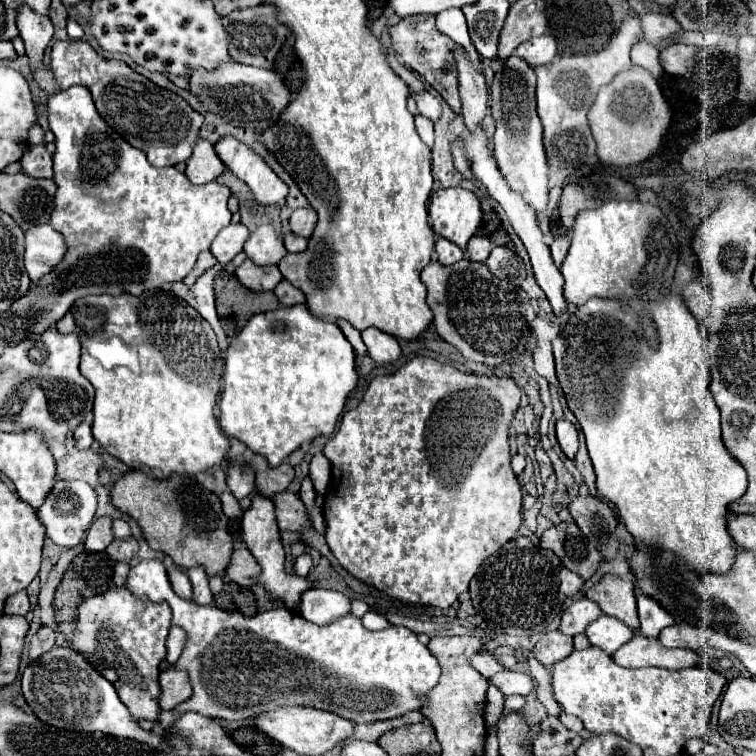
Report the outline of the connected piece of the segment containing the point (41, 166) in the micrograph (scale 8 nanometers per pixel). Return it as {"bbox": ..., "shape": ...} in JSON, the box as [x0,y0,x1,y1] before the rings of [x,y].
{"bbox":[22,145,52,177],"shape":[[[30,145],[22,155],[22,171],[30,177],[52,177],[52,155],[44,149],[44,145]]]}

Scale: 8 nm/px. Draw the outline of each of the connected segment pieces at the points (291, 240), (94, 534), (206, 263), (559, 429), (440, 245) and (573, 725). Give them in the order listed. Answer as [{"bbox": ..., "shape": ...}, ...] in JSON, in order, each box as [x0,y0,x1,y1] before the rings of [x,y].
[{"bbox":[284,233,308,253],"shape":[[[288,233],[284,237],[284,245],[286,245],[288,253],[302,253],[308,247],[308,241],[302,239],[302,237],[298,237],[298,235],[294,235],[294,233]]]},{"bbox":[84,517,114,551],"shape":[[[108,517],[96,519],[92,523],[92,527],[86,533],[86,541],[84,541],[86,551],[104,551],[108,547],[108,543],[114,539],[110,525],[112,525],[112,519]]]},{"bbox":[184,251,216,285],"shape":[[[202,251],[202,253],[198,255],[198,261],[196,261],[194,269],[186,275],[184,283],[186,283],[186,285],[194,285],[194,283],[196,283],[196,279],[198,279],[206,269],[210,269],[214,263],[216,263],[216,259],[210,255],[210,251]]]},{"bbox":[556,419,578,459],"shape":[[[558,419],[556,421],[556,437],[558,437],[558,443],[560,443],[560,449],[564,451],[564,455],[568,459],[574,459],[576,451],[578,451],[578,431],[572,423],[564,421],[564,419]]]},{"bbox":[434,237,464,265],"shape":[[[442,237],[436,241],[434,251],[436,251],[436,257],[442,265],[452,265],[452,263],[456,263],[464,257],[464,253],[458,245],[454,245],[454,243],[450,243],[448,239],[442,239]]]},{"bbox":[560,713,584,733],"shape":[[[562,713],[562,715],[560,715],[560,721],[562,721],[564,727],[568,727],[568,729],[572,729],[572,731],[576,731],[576,733],[582,733],[582,731],[584,731],[582,721],[580,721],[578,717],[574,717],[574,715],[566,715],[566,713]]]}]

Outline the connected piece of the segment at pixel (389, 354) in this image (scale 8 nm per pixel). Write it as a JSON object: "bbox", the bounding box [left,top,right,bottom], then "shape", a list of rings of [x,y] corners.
{"bbox":[362,327,402,363],"shape":[[[374,327],[364,329],[362,339],[364,339],[366,347],[368,347],[368,355],[378,363],[396,361],[400,357],[400,353],[402,353],[398,341],[392,335],[380,331],[380,329],[374,329]]]}

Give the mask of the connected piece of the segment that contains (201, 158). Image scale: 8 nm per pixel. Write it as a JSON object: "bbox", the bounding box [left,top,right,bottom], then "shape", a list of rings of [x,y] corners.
{"bbox":[186,139,224,185],"shape":[[[198,139],[194,143],[194,153],[192,157],[188,159],[186,163],[186,177],[200,185],[200,183],[208,183],[208,181],[214,181],[222,171],[224,171],[224,163],[220,161],[220,157],[214,153],[214,147],[204,141],[204,139]]]}

